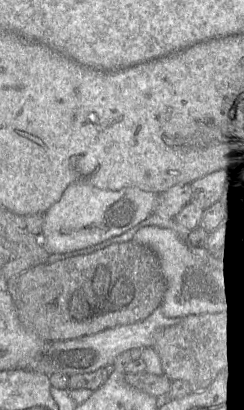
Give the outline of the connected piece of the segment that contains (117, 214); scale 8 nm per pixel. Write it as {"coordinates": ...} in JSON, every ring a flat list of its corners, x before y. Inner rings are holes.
{"coordinates":[[71,183,61,198,44,213,40,241,49,254,67,253,101,243,111,237,123,234,148,218,154,212,158,195,160,194,143,191,137,187,102,190,88,184]]}

